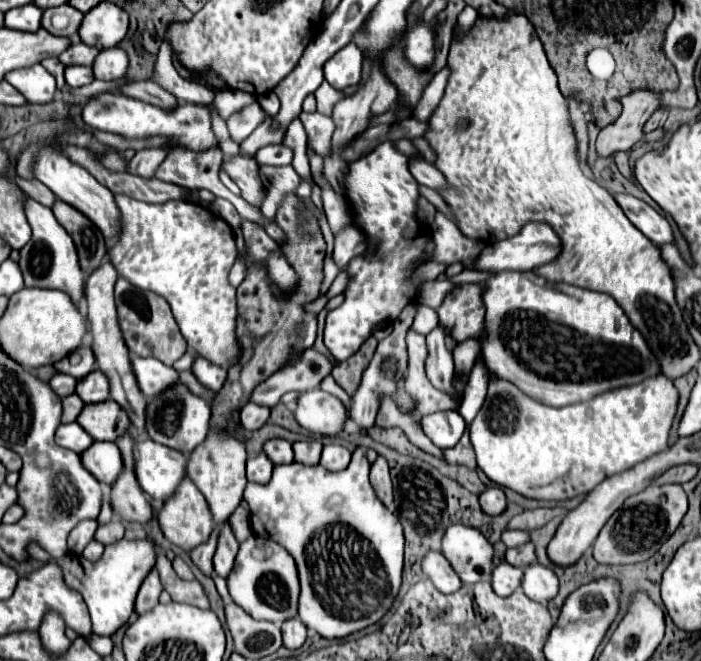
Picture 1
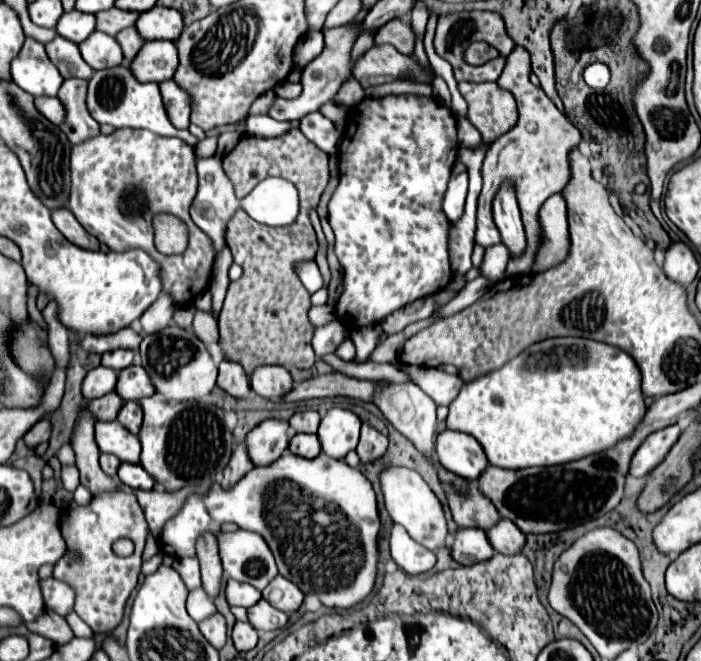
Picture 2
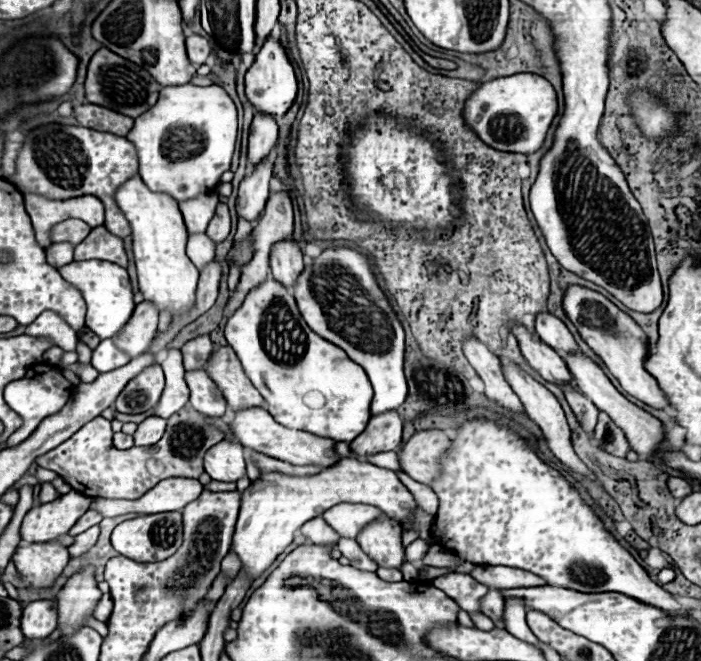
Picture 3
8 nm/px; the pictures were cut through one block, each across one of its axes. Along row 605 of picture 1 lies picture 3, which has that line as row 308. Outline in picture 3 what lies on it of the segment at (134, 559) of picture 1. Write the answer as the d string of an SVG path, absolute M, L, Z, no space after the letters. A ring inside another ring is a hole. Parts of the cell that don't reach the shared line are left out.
M86 260L73 261L66 266L60 266L58 272L62 274L64 280L80 288L80 292L84 294L86 328L90 328L96 336L100 336L100 340L114 338L126 326L134 310L134 300L132 300L130 278L124 268L106 260Z

